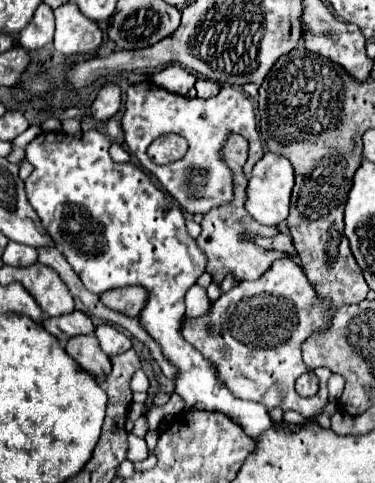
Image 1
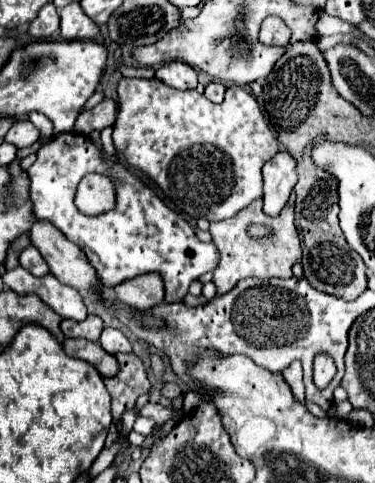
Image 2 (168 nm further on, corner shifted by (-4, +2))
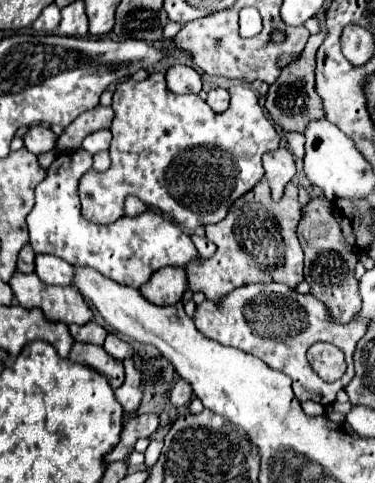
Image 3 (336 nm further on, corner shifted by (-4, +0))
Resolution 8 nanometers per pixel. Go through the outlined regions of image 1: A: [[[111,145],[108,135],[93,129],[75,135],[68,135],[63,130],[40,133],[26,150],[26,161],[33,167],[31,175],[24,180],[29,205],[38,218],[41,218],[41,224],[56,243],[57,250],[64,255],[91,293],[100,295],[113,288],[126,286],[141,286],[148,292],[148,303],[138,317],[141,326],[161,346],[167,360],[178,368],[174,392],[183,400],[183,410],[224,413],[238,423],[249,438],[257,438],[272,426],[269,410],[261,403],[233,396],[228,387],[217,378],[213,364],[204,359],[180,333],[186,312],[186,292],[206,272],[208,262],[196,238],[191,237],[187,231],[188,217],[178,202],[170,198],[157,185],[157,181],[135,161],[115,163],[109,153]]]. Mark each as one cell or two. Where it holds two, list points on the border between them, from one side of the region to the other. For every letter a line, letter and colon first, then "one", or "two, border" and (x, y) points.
A: one

